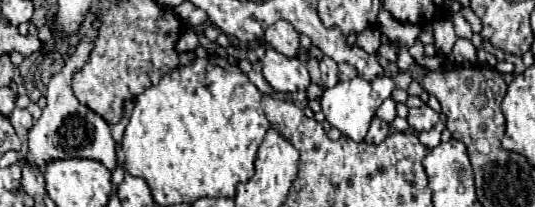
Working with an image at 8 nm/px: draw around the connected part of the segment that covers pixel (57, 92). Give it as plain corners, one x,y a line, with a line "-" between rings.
99,21
93,23
85,39
77,45
75,53
67,59
65,67
57,75
53,75
53,79
47,85
47,95
45,95
47,107
43,109
37,123
29,129
29,139
27,139
25,159
35,167
45,167
49,161
55,161
55,159
95,159
95,161
101,161
109,171
117,167
115,141
111,137
109,123
101,115
95,115
95,111
91,111
87,105
81,105
71,89
71,77
87,61
93,49
91,41
95,39
97,29
99,29

